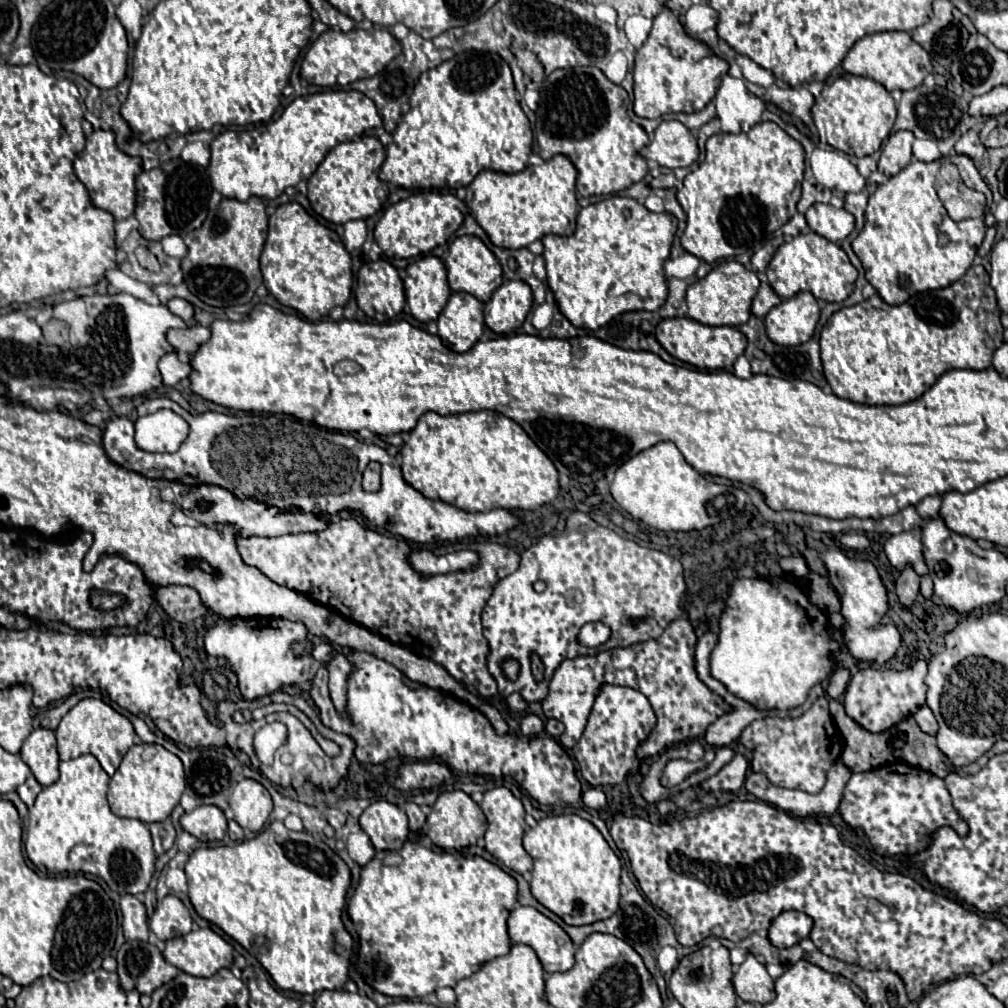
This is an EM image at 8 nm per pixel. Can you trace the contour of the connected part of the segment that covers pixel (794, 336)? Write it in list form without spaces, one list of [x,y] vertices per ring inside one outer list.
[[[799,292],[779,306],[771,308],[763,318],[767,336],[779,346],[805,344],[819,322],[819,306],[811,292]]]

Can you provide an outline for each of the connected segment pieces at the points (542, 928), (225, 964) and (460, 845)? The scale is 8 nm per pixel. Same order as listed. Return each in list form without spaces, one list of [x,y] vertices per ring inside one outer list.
[[[515,906],[507,920],[507,930],[515,944],[527,944],[537,952],[545,972],[567,972],[573,966],[573,954],[575,954],[577,946],[553,920],[543,916],[539,910],[531,908],[531,906]]]
[[[199,928],[189,934],[165,942],[163,956],[175,968],[191,976],[213,976],[221,968],[231,968],[235,952],[211,928]]]
[[[461,790],[443,792],[437,802],[431,808],[431,814],[427,816],[427,836],[431,842],[443,850],[463,850],[469,844],[475,844],[477,838],[481,838],[487,830],[487,820],[481,812],[481,808]]]

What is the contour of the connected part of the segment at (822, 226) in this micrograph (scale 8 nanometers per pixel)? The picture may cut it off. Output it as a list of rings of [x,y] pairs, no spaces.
[[[813,204],[805,218],[813,232],[831,242],[845,240],[855,228],[853,216],[845,208],[833,208],[831,204]]]

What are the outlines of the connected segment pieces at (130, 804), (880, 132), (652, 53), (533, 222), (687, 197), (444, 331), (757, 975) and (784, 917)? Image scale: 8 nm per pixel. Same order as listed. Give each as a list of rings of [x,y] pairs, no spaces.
[[[135,744],[123,756],[117,772],[113,774],[109,782],[107,800],[113,814],[151,824],[169,818],[171,810],[179,804],[183,790],[185,790],[183,764],[175,754],[171,754],[159,744]]]
[[[853,74],[829,78],[821,90],[817,108],[827,126],[827,142],[845,154],[853,154],[859,158],[869,156],[881,148],[881,142],[891,134],[897,118],[891,94],[879,82]]]
[[[665,8],[655,16],[647,42],[635,54],[633,110],[641,118],[661,118],[665,114],[703,110],[715,96],[727,70],[729,64],[715,56],[703,42],[687,36],[679,18]]]
[[[553,156],[541,166],[529,166],[517,174],[483,170],[467,186],[465,204],[489,240],[499,248],[525,248],[547,234],[571,236],[575,232],[577,170],[567,156]]]
[[[759,122],[755,124],[747,134],[715,134],[707,140],[707,154],[705,162],[697,164],[683,180],[683,188],[677,191],[676,197],[687,215],[686,228],[681,236],[681,246],[697,256],[699,260],[705,260],[709,264],[739,256],[751,250],[757,244],[757,250],[765,244],[767,236],[773,234],[777,228],[781,228],[793,214],[795,204],[799,200],[799,192],[795,188],[803,180],[803,164],[805,152],[803,146],[787,136],[775,122]]]
[[[453,292],[437,318],[439,338],[453,352],[467,352],[483,334],[483,304],[467,292]]]
[[[751,954],[745,958],[745,962],[739,966],[739,970],[733,974],[733,986],[735,986],[735,994],[743,1002],[765,1006],[771,1000],[775,1000],[771,976],[767,974],[765,966]]]
[[[781,912],[769,926],[767,938],[777,948],[789,948],[807,938],[811,930],[811,918],[803,912]]]

